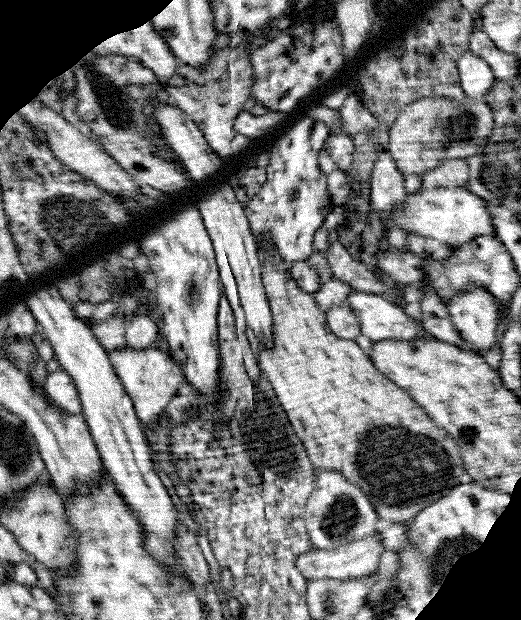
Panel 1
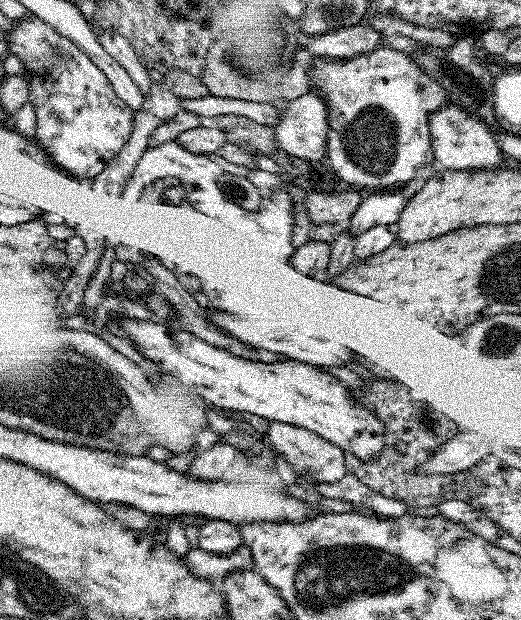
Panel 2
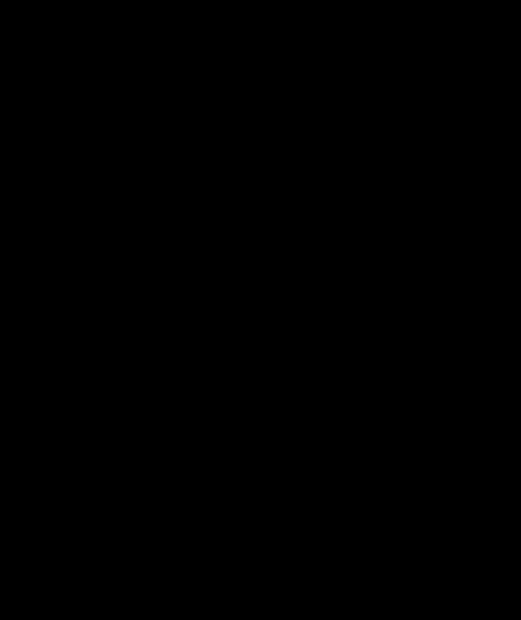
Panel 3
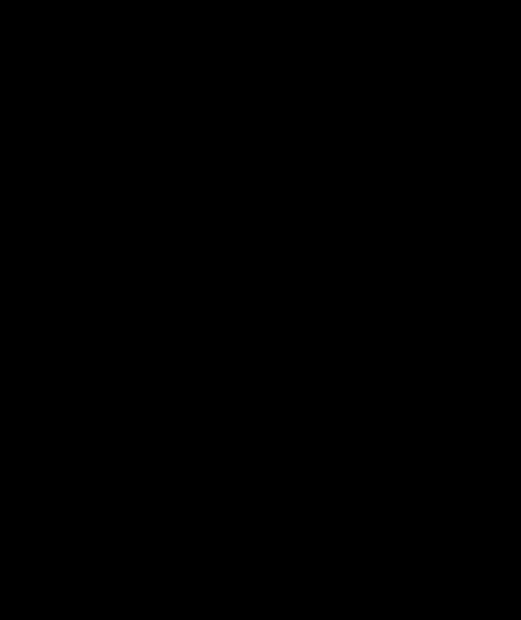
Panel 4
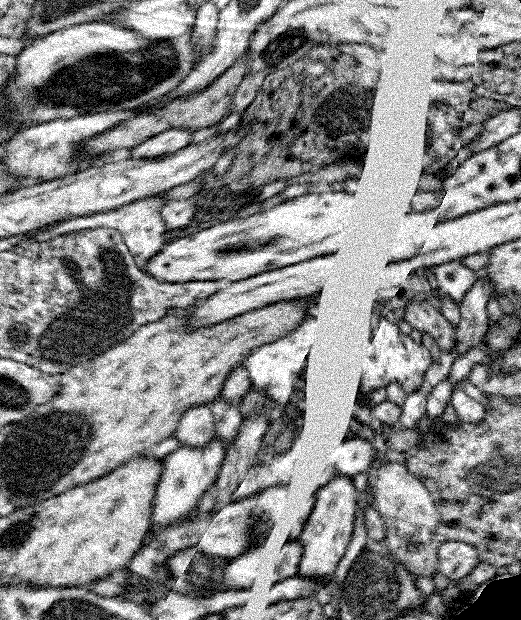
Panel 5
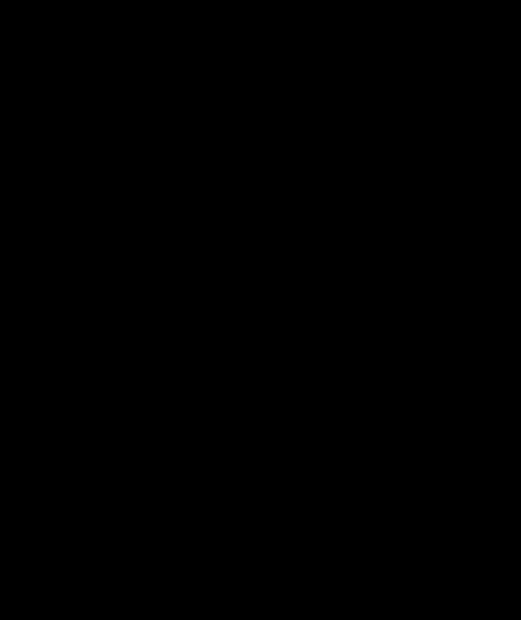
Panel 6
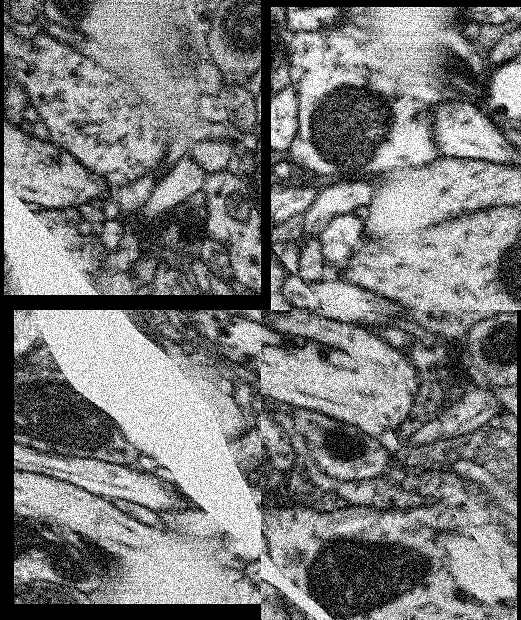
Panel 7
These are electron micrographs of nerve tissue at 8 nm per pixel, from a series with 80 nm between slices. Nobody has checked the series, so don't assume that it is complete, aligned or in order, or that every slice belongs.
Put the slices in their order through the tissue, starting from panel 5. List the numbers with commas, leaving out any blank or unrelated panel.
5, 1, 2, 7

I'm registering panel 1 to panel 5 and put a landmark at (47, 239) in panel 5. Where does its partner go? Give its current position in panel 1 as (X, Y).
(177, 490)

